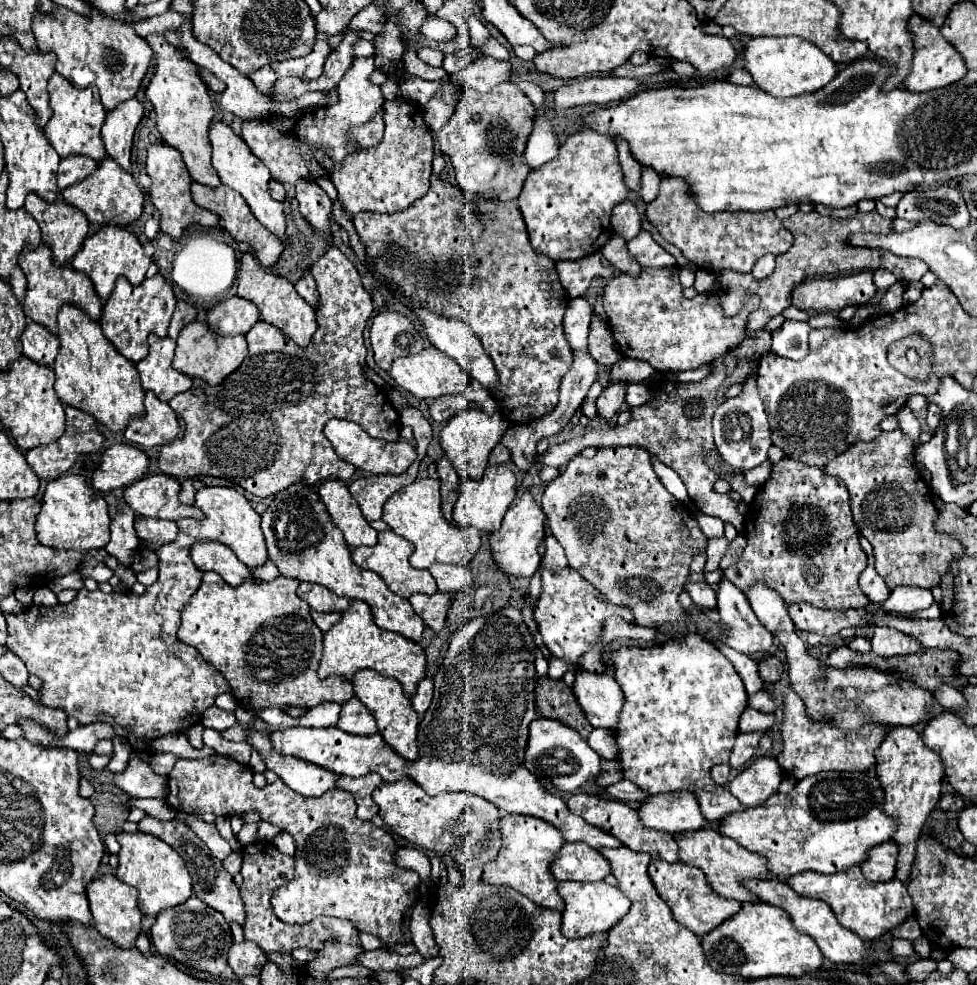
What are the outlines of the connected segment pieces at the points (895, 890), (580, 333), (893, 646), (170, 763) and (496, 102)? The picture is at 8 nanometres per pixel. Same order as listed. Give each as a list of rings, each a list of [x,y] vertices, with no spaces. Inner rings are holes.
[[[858,865],[848,867],[846,871],[840,871],[840,873],[832,873],[832,875],[804,871],[790,877],[788,885],[802,897],[826,901],[832,907],[838,923],[866,941],[878,939],[880,935],[888,933],[892,927],[900,925],[906,917],[914,915],[914,905],[904,883],[900,883],[898,879],[890,879],[886,883],[872,883],[862,875]]]
[[[584,297],[572,299],[568,303],[566,315],[564,315],[564,333],[574,351],[588,349],[590,317],[592,317],[592,307],[588,305],[588,301]]]
[[[876,627],[872,637],[872,653],[880,657],[894,657],[894,655],[910,655],[920,649],[918,639],[894,631],[890,627]]]
[[[156,753],[154,755],[154,759],[152,759],[152,769],[158,775],[163,777],[168,776],[170,771],[174,769],[174,763],[178,761],[180,757],[178,755],[174,755],[174,753]]]
[[[500,83],[488,93],[478,93],[468,87],[462,89],[462,97],[450,121],[438,131],[438,143],[442,153],[450,155],[456,181],[468,201],[474,197],[512,201],[520,195],[528,177],[522,155],[532,133],[532,119],[534,105],[514,83]]]

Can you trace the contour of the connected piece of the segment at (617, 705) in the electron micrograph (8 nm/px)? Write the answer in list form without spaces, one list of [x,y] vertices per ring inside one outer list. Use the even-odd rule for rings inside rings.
[[[576,673],[572,691],[592,727],[618,727],[624,695],[610,673]]]

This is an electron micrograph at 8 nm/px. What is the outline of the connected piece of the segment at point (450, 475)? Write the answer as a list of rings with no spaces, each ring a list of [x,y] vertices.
[[[442,457],[442,461],[438,463],[438,475],[440,475],[440,491],[442,491],[442,503],[440,503],[442,515],[448,523],[456,525],[456,521],[452,519],[452,507],[456,503],[456,495],[458,495],[458,489],[460,489],[460,479],[458,479],[456,469],[452,467],[452,463],[446,457]]]

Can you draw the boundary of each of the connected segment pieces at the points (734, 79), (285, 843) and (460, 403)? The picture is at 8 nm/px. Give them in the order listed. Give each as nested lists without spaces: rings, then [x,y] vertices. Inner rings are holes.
[[[732,69],[726,79],[728,79],[730,83],[738,83],[738,85],[754,85],[750,73],[744,71],[744,69]]]
[[[280,831],[280,833],[272,839],[272,843],[274,843],[274,847],[276,847],[280,853],[284,853],[284,855],[294,855],[294,851],[296,851],[296,843],[294,843],[294,837],[292,837],[290,833]]]
[[[442,395],[440,399],[434,399],[430,403],[430,417],[438,423],[446,423],[466,407],[468,407],[468,401],[464,395]]]

